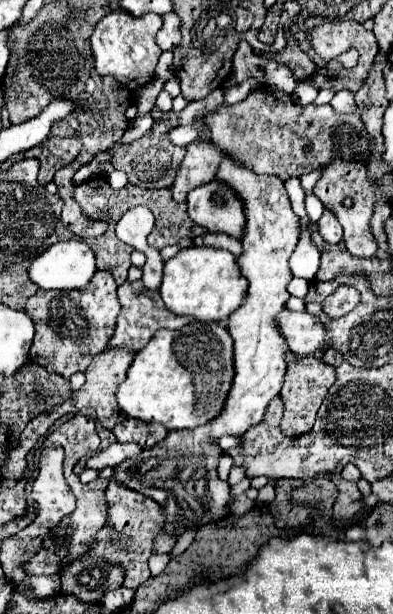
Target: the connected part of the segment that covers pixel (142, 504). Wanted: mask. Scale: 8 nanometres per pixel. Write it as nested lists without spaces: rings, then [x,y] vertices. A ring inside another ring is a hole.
[[[110,480],[110,486],[106,490],[106,504],[108,504],[108,522],[98,532],[94,548],[90,548],[84,556],[98,556],[114,566],[120,566],[126,572],[122,586],[134,590],[146,578],[150,578],[148,558],[154,552],[154,538],[166,524],[166,514],[158,502],[154,502],[130,488],[122,488],[114,480]]]

